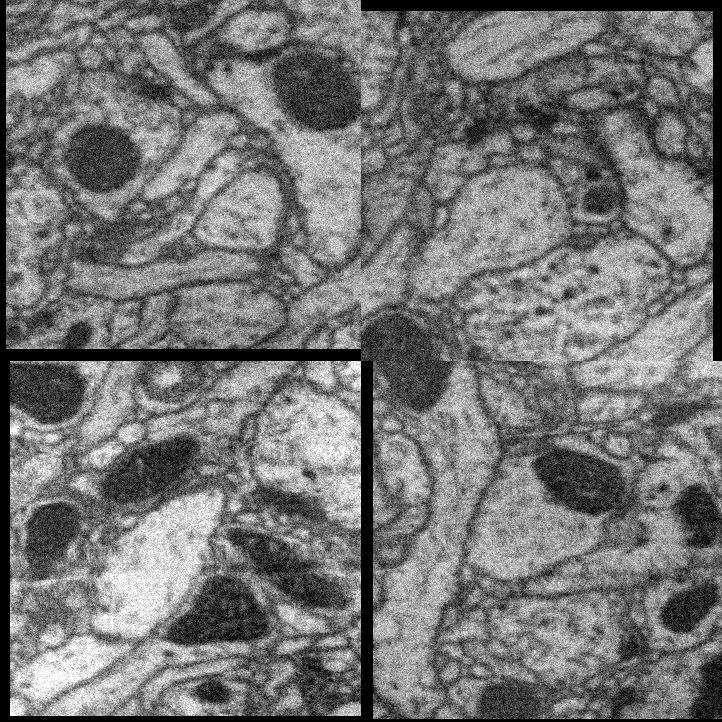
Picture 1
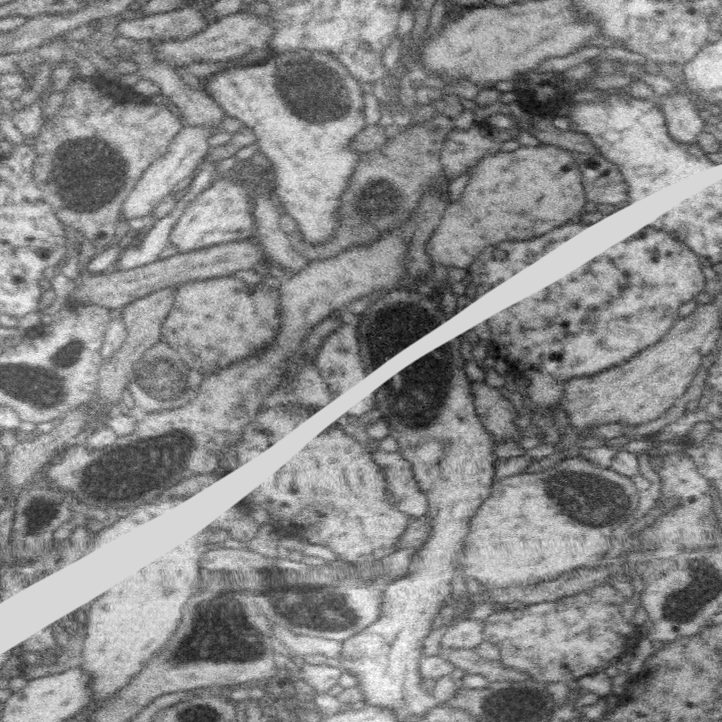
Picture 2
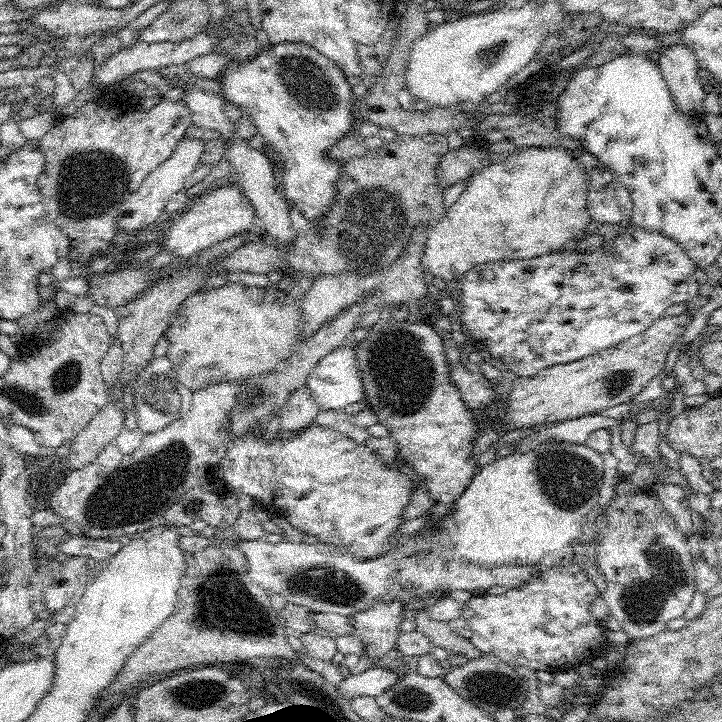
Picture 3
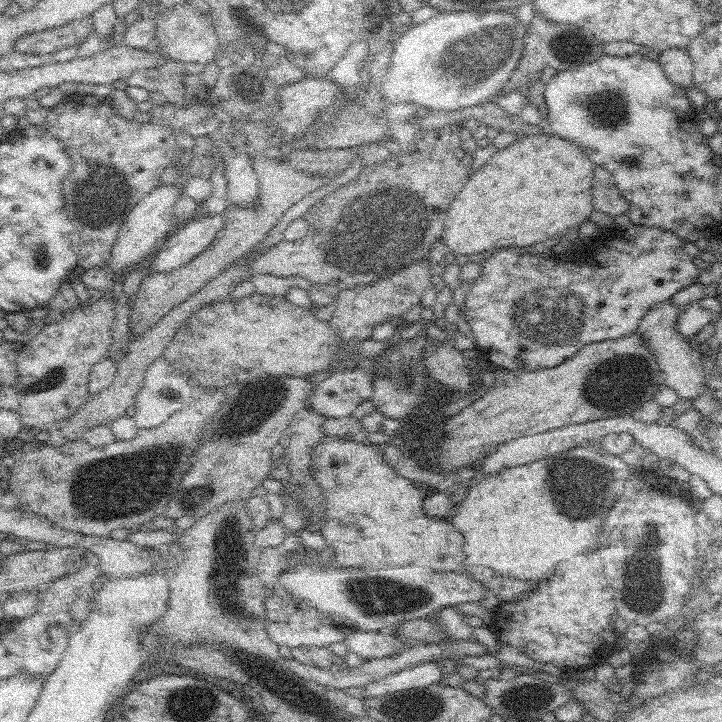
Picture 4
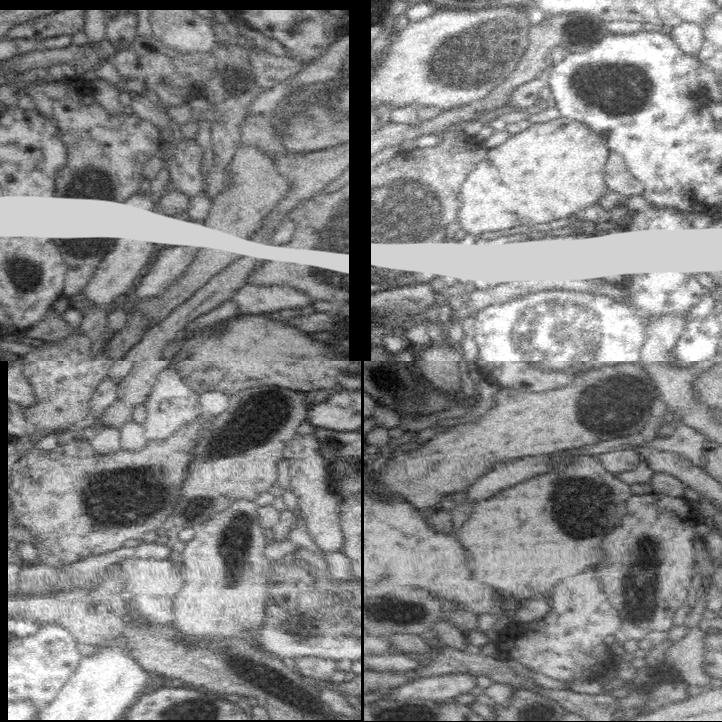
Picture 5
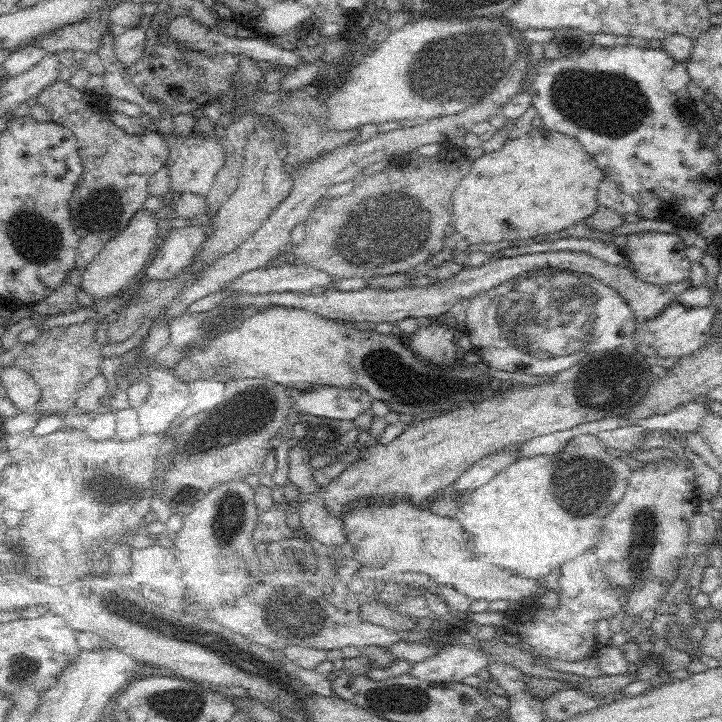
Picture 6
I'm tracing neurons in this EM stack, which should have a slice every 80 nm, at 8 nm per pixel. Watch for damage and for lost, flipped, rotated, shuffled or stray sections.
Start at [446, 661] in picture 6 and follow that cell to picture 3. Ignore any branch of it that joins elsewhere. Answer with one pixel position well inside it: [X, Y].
[373, 682]

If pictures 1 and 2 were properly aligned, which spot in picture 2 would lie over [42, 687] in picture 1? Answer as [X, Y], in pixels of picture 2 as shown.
[39, 715]

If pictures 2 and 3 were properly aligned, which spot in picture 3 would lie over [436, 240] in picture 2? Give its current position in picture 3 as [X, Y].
[424, 258]

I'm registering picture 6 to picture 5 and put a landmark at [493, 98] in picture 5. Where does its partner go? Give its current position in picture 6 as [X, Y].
[483, 107]

